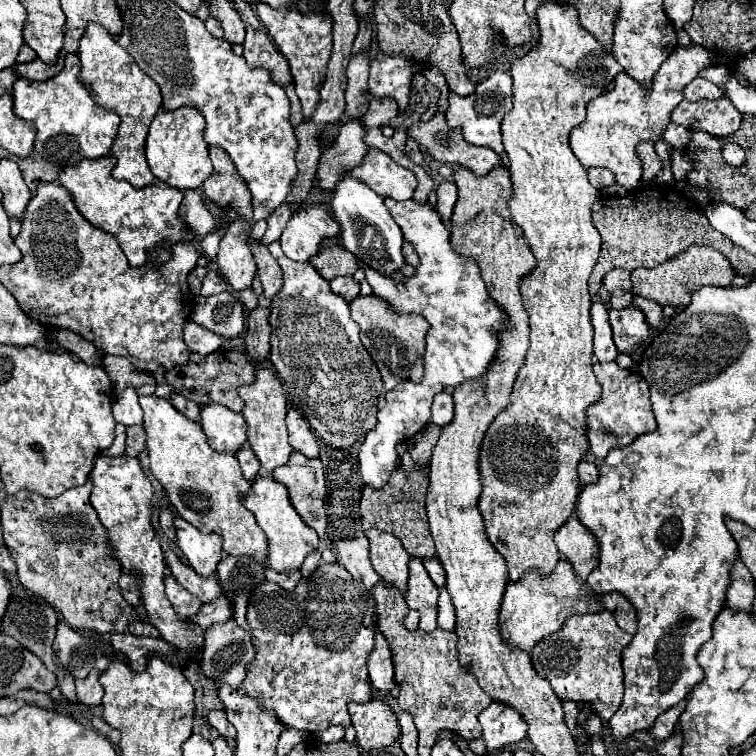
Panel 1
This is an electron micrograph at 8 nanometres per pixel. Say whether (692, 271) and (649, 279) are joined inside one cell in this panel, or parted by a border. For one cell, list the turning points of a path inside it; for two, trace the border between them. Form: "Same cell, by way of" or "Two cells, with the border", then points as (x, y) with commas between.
Same cell, by way of (667, 276)

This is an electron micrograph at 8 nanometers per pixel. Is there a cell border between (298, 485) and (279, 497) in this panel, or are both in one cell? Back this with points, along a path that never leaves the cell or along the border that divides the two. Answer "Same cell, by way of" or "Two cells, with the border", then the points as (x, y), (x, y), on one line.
Two cells, with the border (271, 475), (277, 482), (284, 484), (286, 489), (289, 489), (290, 503), (293, 503), (298, 515), (301, 515), (305, 524), (313, 528), (319, 537)

